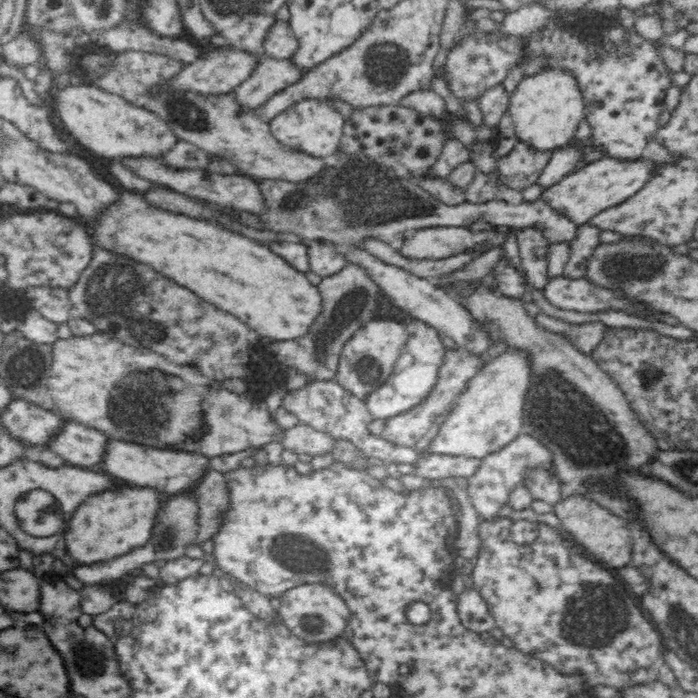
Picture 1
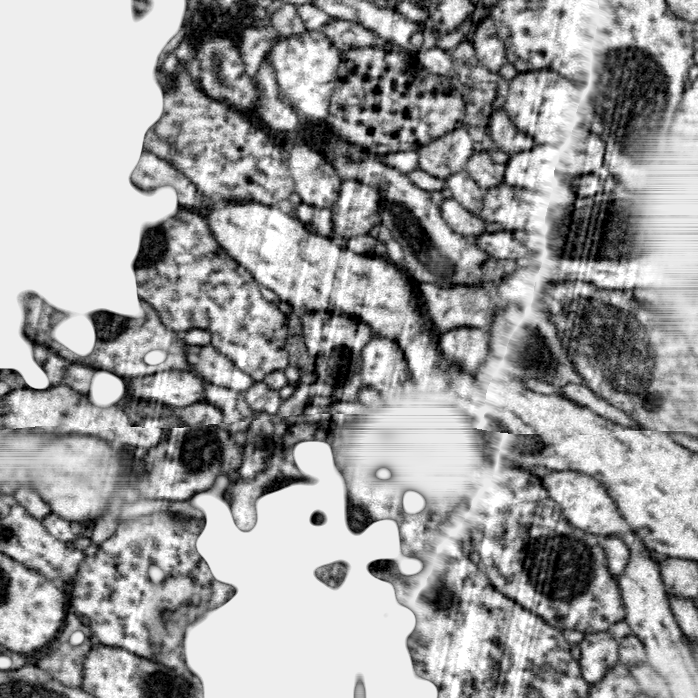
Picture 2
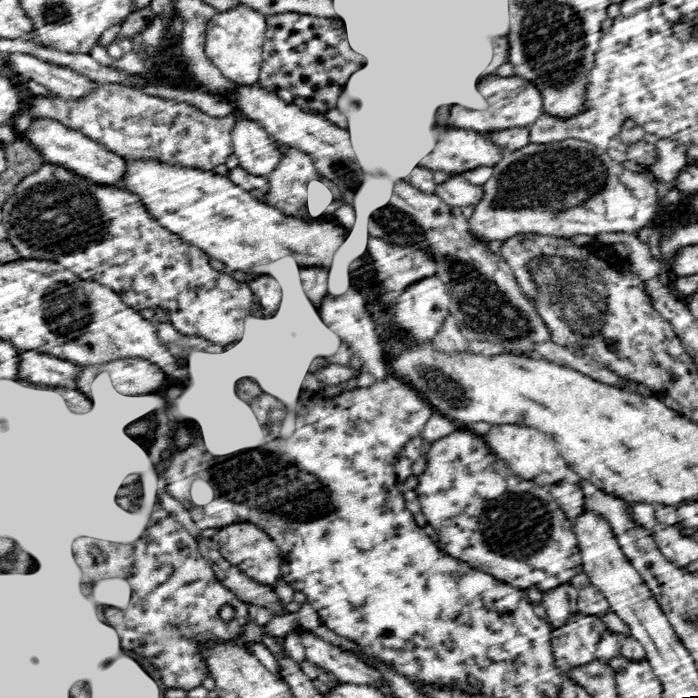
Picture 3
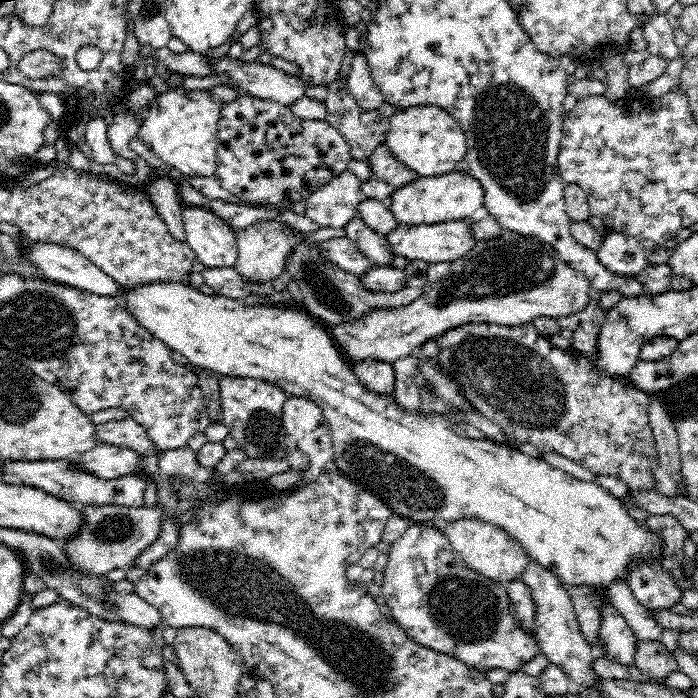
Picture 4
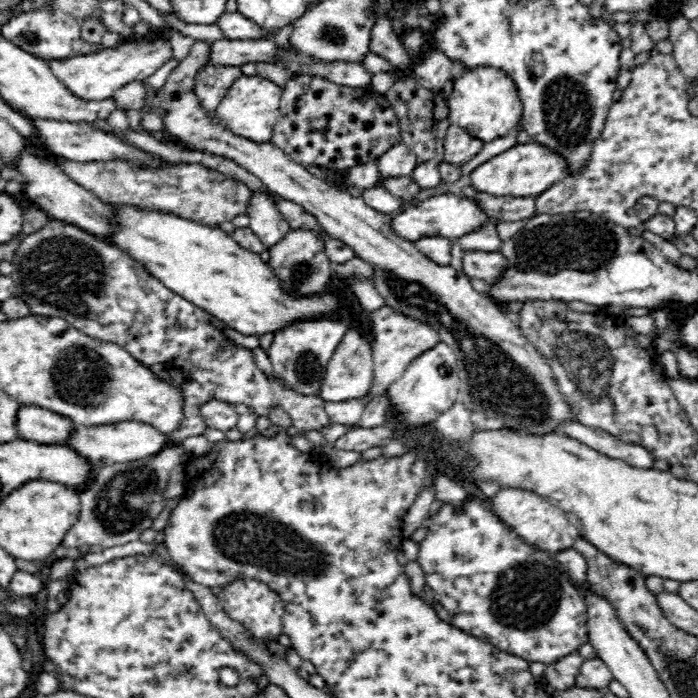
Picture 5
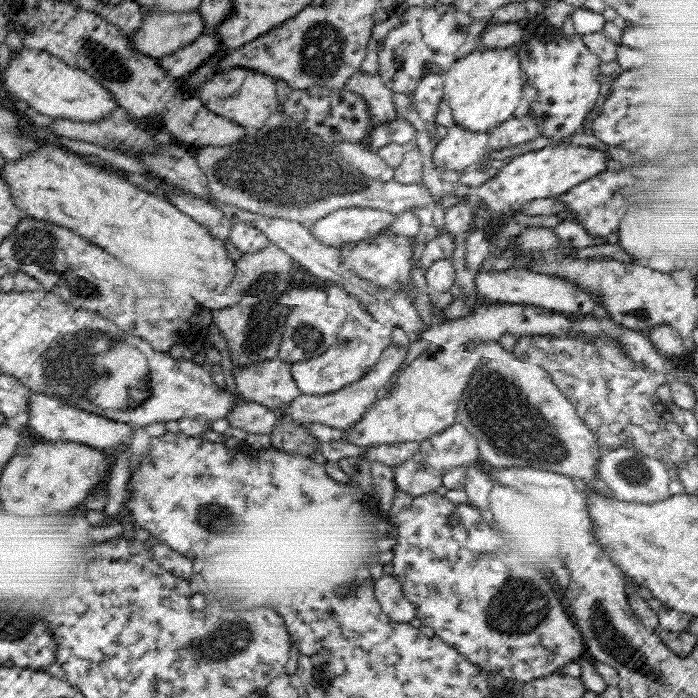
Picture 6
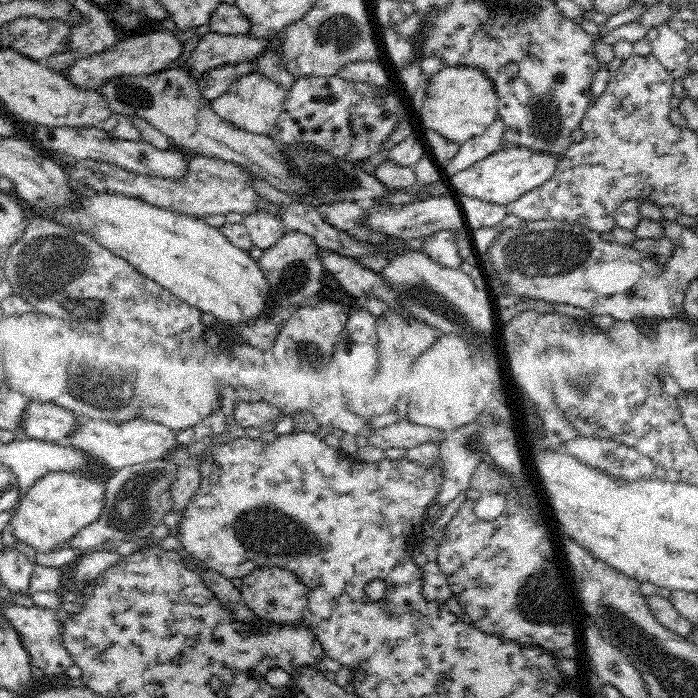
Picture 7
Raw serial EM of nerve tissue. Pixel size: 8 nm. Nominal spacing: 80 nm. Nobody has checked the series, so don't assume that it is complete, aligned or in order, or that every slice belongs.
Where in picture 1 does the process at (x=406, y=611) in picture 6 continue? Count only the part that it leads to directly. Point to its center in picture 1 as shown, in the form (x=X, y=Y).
(x=473, y=613)

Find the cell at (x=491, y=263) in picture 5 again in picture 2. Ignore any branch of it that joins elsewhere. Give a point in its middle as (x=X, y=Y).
(x=504, y=245)

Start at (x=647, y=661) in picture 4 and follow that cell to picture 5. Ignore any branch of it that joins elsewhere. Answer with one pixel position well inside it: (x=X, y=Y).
(x=674, y=607)

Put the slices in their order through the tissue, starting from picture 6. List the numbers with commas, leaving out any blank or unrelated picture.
6, 1, 7, 5, 3, 2, 4

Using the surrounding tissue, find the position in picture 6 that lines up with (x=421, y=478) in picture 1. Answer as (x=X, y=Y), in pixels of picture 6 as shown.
(x=352, y=457)

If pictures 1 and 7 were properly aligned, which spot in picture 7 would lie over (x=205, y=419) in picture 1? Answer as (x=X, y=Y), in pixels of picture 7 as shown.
(x=163, y=394)

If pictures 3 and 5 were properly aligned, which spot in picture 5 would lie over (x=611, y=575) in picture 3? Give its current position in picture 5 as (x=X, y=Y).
(x=614, y=645)

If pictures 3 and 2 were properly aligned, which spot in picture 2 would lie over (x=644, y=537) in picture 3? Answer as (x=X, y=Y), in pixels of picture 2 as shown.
(x=690, y=598)

